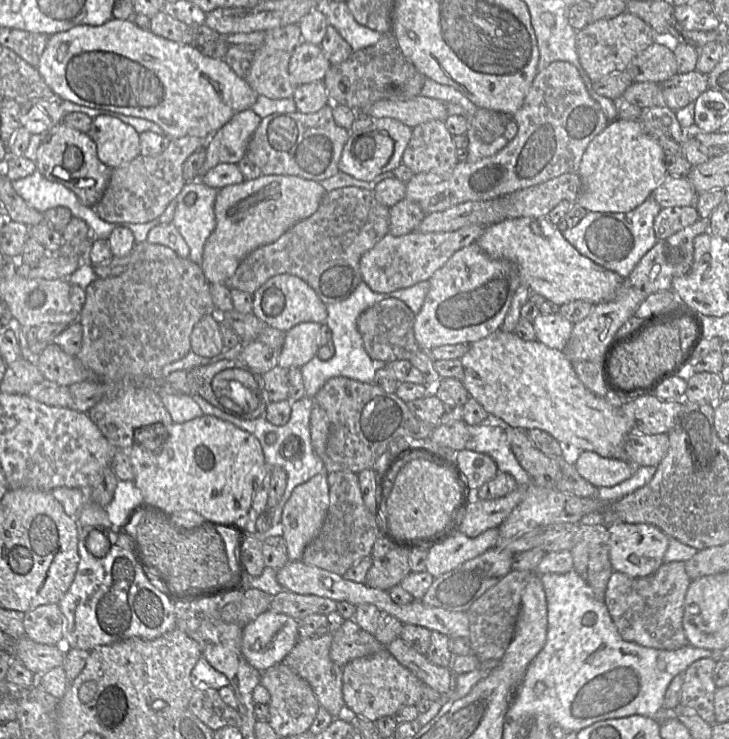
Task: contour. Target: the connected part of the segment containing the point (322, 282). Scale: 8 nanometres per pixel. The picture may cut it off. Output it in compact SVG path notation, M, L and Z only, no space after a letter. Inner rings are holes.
M348 186L326 192L313 215L296 223L276 242L250 252L226 281L225 286L229 290L239 290L253 295L270 278L289 274L304 280L325 305L341 302L347 299L362 281L359 270L361 256L389 234L389 209L376 200L373 190Z

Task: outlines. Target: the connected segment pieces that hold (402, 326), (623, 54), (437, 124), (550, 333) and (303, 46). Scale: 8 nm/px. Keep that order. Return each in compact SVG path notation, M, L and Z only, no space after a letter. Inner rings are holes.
M395 298L382 300L363 311L357 319L357 329L369 357L379 362L390 363L410 360L421 351L414 336L415 316L404 302Z
M627 11L614 18L590 22L576 32L579 62L591 81L599 81L613 72L625 71L632 59L653 44L656 37L645 21Z
M433 120L412 128L411 139L402 155L401 163L416 175L450 174L459 161L457 147L445 121Z
M540 313L532 325L538 341L560 351L565 349L573 328L573 323L560 313L550 315Z
M301 41L293 50L288 71L295 85L322 81L330 67L321 46Z

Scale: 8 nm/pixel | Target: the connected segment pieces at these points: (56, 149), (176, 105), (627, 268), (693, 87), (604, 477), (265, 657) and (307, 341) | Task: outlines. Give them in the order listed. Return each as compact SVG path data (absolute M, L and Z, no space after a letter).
M62 122L42 134L35 163L37 170L47 180L64 185L83 205L91 208L101 201L113 170L100 161L96 143L88 134Z
M111 18L100 26L78 25L70 30L56 33L50 36L48 44L43 51L37 69L55 95L60 100L68 100L78 105L87 106L93 109L102 109L120 113L126 116L143 118L157 124L170 139L177 139L185 136L195 136L202 139L209 139L223 125L225 125L235 114L250 109L256 102L258 95L246 82L230 68L223 59L214 59L204 56L200 49L193 45L178 43L149 31L144 31L130 20Z
M649 196L641 205L629 212L588 212L576 226L562 233L580 254L625 279L657 243L653 223L661 209L656 200Z
M697 71L685 74L678 73L658 84L661 88L665 105L673 111L695 102L709 88L708 75Z
M581 451L575 468L582 478L596 488L613 487L629 479L636 469L627 460L602 457L592 451Z
M268 610L243 628L241 651L251 666L265 671L281 663L299 638L298 620Z
M300 323L285 334L278 366L283 369L301 368L311 361L319 350L318 337L323 324Z

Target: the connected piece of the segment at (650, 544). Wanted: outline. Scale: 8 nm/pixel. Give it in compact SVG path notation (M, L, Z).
M614 522L609 527L609 558L612 569L633 578L654 573L664 563L663 557L668 545L669 537L651 524Z

